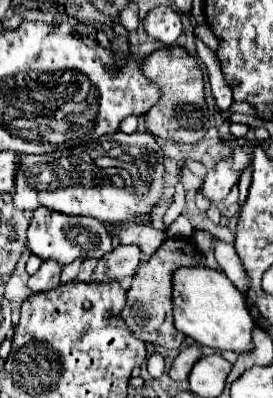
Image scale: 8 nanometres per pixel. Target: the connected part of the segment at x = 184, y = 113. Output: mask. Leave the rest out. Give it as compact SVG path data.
M166 46L140 64L140 72L160 88L160 100L146 112L146 128L152 136L160 136L176 142L198 142L210 128L210 112L204 102L204 78L198 62L182 46Z

